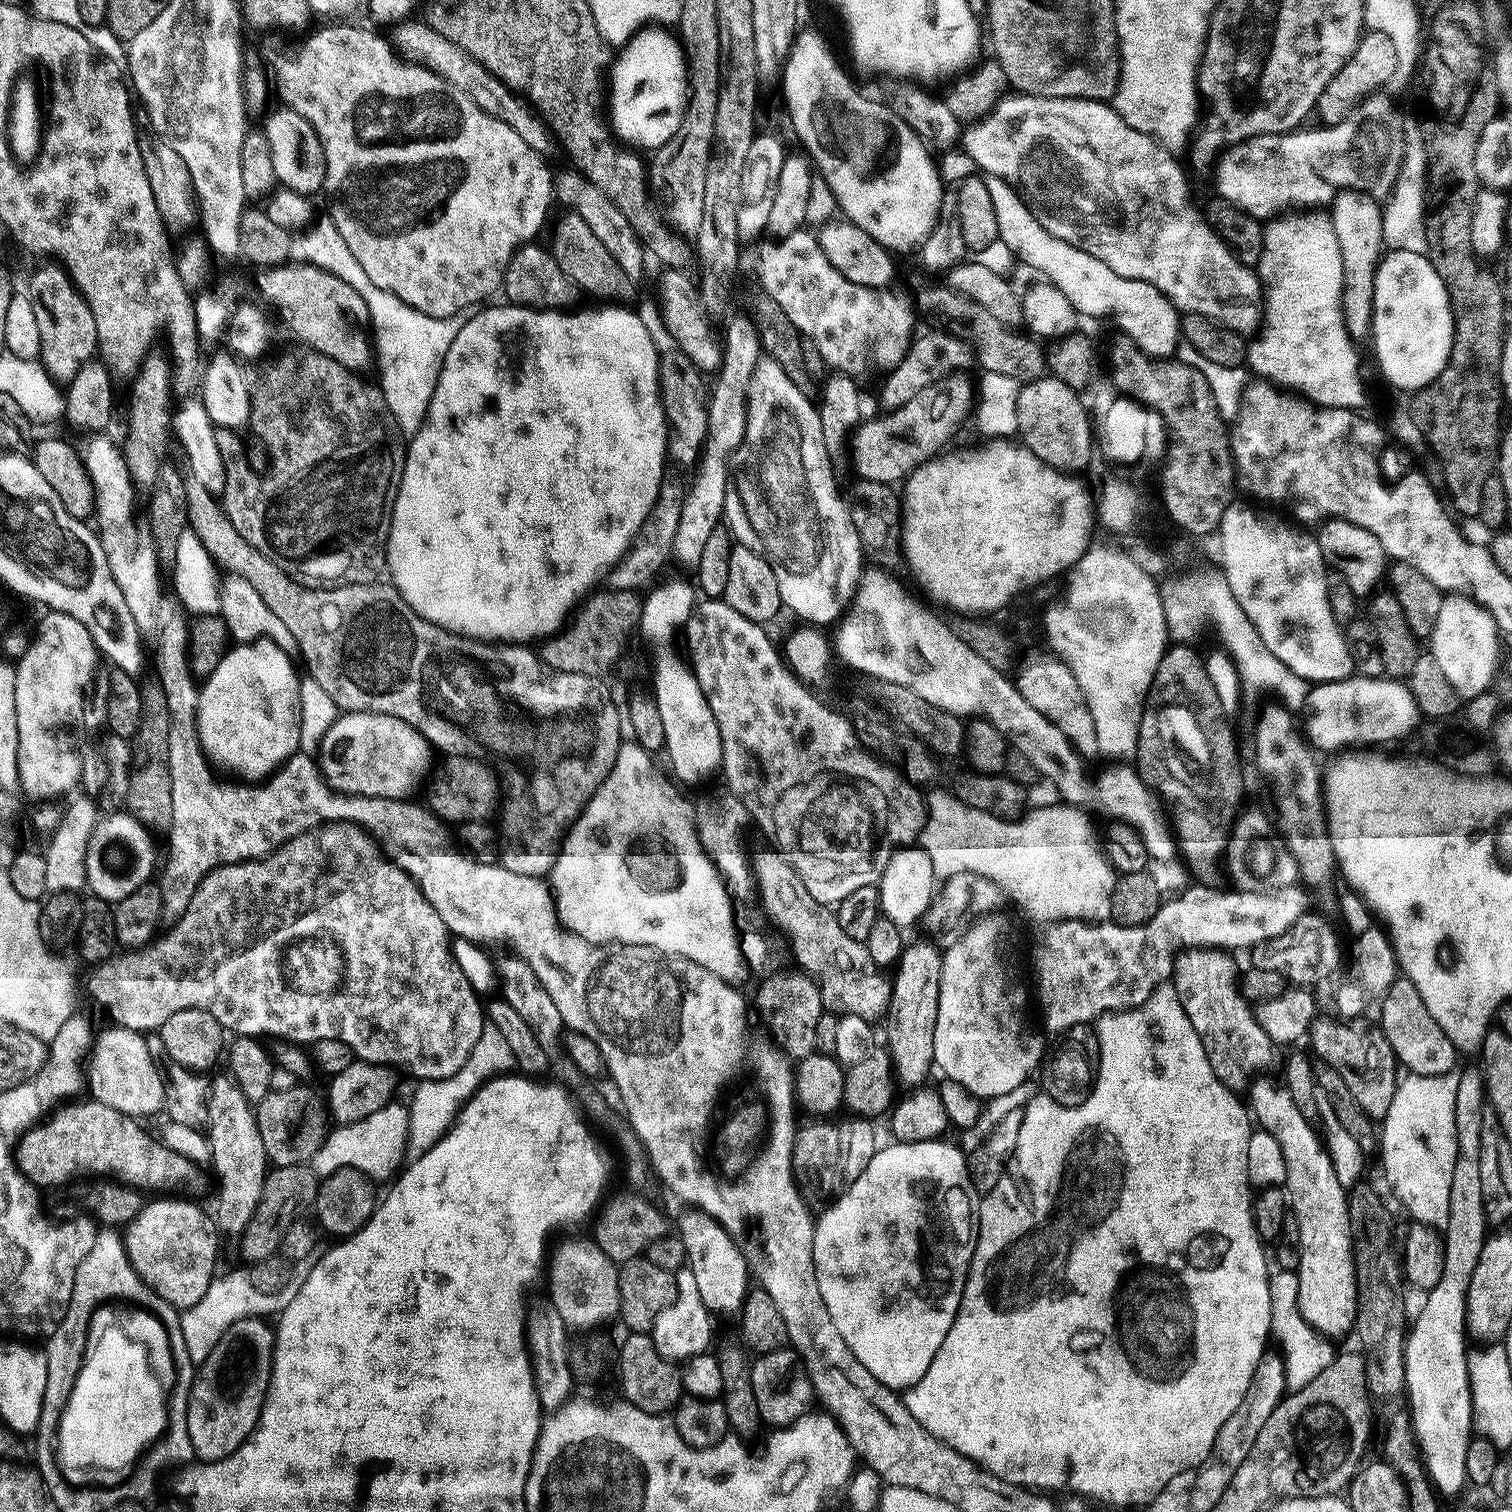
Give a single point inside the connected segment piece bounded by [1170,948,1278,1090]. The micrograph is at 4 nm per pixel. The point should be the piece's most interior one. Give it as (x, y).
(1206, 983)

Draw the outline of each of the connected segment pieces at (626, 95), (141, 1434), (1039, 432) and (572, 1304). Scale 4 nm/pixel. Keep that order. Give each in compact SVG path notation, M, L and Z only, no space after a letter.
M645 26L623 45L618 52L618 62L613 63L610 68L610 82L612 78L612 122L610 118L610 128L617 137L621 136L625 145L631 146L633 149L648 148L647 150L655 150L661 148L669 138L678 130L680 119L684 117L684 108L688 105L688 94L690 87L688 84L688 66L682 44L679 39L673 38L668 40L668 32L664 26Z
M101 1306L92 1314L92 1321L88 1323L88 1341L84 1347L84 1355L80 1366L80 1372L76 1376L76 1385L70 1394L68 1404L64 1408L64 1415L60 1417L58 1425L58 1460L65 1473L80 1472L81 1481L84 1482L104 1482L100 1480L117 1479L116 1472L123 1468L131 1469L143 1457L146 1449L155 1444L164 1434L164 1429L168 1423L168 1401L166 1399L166 1384L160 1381L160 1364L156 1359L160 1356L160 1348L154 1341L139 1340L135 1334L122 1334L125 1325L120 1321L120 1316L115 1312L115 1307Z
M1045 374L1021 387L1017 402L1018 436L1044 464L1061 470L1076 470L1092 456L1092 424L1080 401L1081 393L1058 377Z
M586 1238L586 1240L564 1240L556 1249L552 1252L552 1261L547 1261L546 1272L548 1268L548 1296L552 1299L552 1308L560 1315L560 1320L564 1324L569 1324L572 1328L588 1328L602 1320L608 1319L610 1316L615 1317L620 1310L620 1268L612 1262L610 1258L606 1256L599 1249L599 1246L592 1238Z

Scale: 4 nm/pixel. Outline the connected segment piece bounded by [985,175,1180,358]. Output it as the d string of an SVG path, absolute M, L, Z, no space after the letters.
M1000 176L985 177L987 189L993 199L994 214L997 215L999 240L1002 240L1020 263L1044 275L1049 283L1058 287L1069 299L1077 315L1081 317L1114 316L1125 337L1148 356L1171 357L1180 341L1179 311L1158 289L1140 279L1124 279L1115 274L1110 266L1087 254L1080 247L1063 242L1050 234L1036 221L1025 205L1020 193Z

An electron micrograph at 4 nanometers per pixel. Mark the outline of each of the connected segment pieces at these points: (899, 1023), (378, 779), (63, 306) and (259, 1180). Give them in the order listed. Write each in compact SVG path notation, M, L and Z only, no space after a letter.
M918 942L907 945L901 952L898 967L895 969L896 980L891 981L892 1002L890 1005L890 1017L892 1025L888 1028L887 1051L892 1059L892 1070L895 1079L905 1084L909 1090L916 1090L925 1082L928 1071L934 1068L934 1026L940 1022L940 966L943 960L941 951L928 944Z
M344 712L335 726L326 730L326 738L322 738L320 743L318 763L324 779L345 796L371 796L376 802L382 799L407 800L423 782L432 754L434 748L424 735L413 728L401 726L398 718L377 712Z
M48 262L32 276L26 295L34 310L34 322L38 322L40 355L49 376L56 382L69 382L81 367L97 355L96 327L90 306L72 283L67 272L57 263Z
M224 1074L211 1081L208 1089L208 1122L206 1137L212 1148L210 1168L220 1179L220 1193L216 1196L214 1223L221 1233L239 1237L254 1214L264 1192L264 1177L270 1171L270 1161L258 1134L256 1114L233 1081Z

